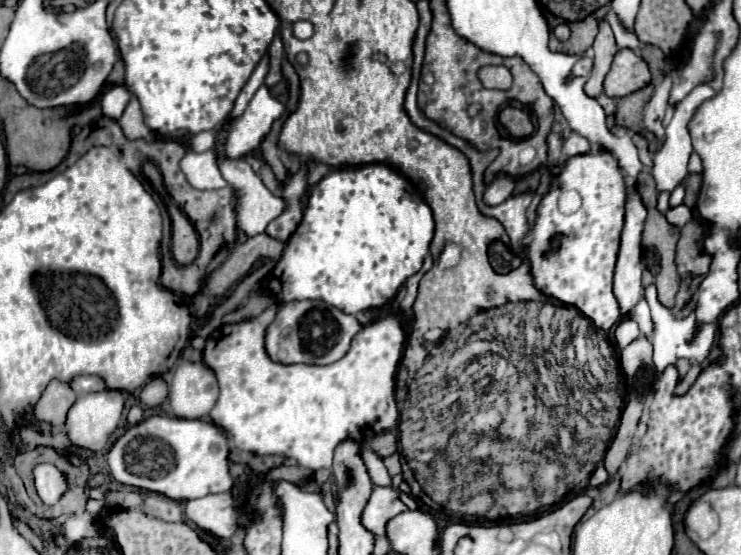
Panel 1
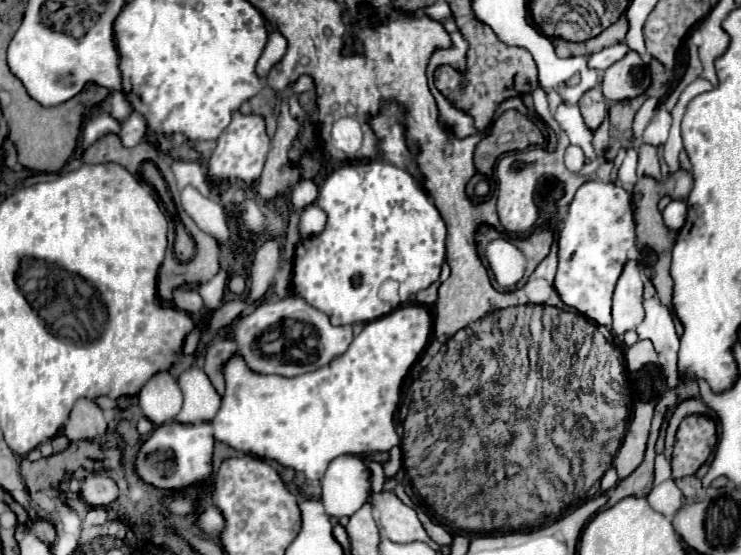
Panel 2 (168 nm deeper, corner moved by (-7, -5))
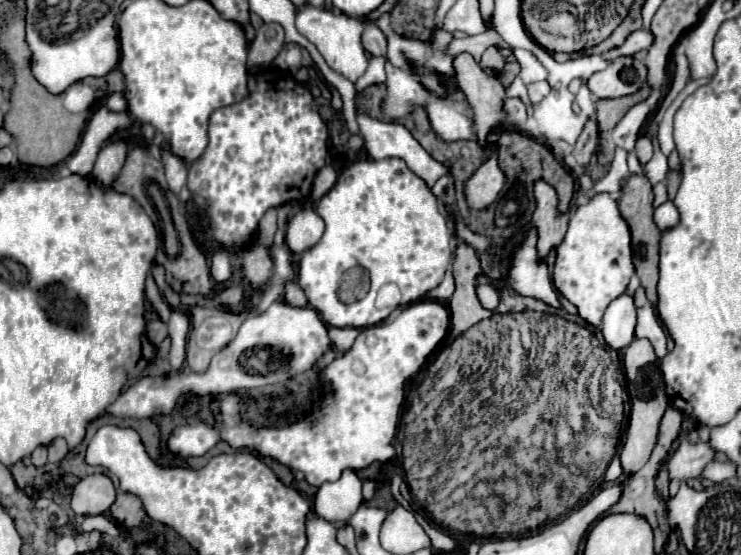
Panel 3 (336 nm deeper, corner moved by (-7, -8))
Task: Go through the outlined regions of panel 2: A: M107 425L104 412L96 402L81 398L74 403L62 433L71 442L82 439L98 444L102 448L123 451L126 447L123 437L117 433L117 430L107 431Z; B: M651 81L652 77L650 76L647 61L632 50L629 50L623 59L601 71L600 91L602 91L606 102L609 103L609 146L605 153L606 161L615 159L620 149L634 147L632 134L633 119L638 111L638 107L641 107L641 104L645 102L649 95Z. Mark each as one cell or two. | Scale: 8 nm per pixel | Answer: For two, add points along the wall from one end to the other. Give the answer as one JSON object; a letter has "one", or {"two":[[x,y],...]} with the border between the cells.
{"A":"one","B":{"two":[[648,93],[641,93],[631,98],[609,103]]}}

